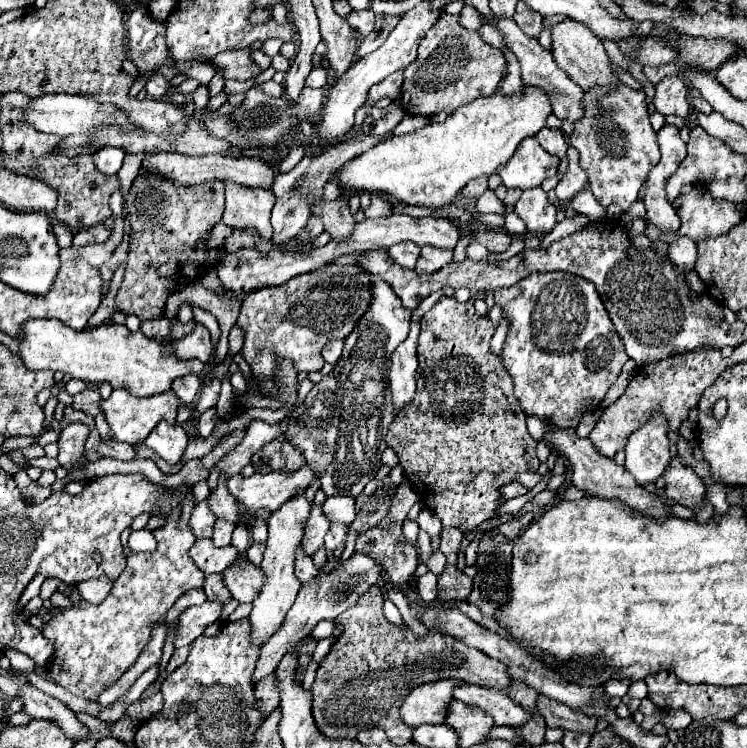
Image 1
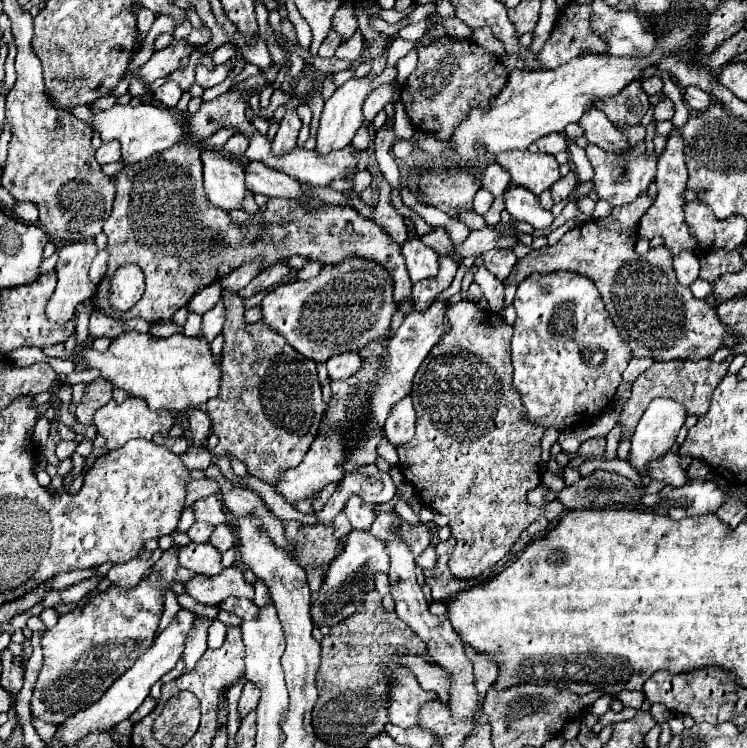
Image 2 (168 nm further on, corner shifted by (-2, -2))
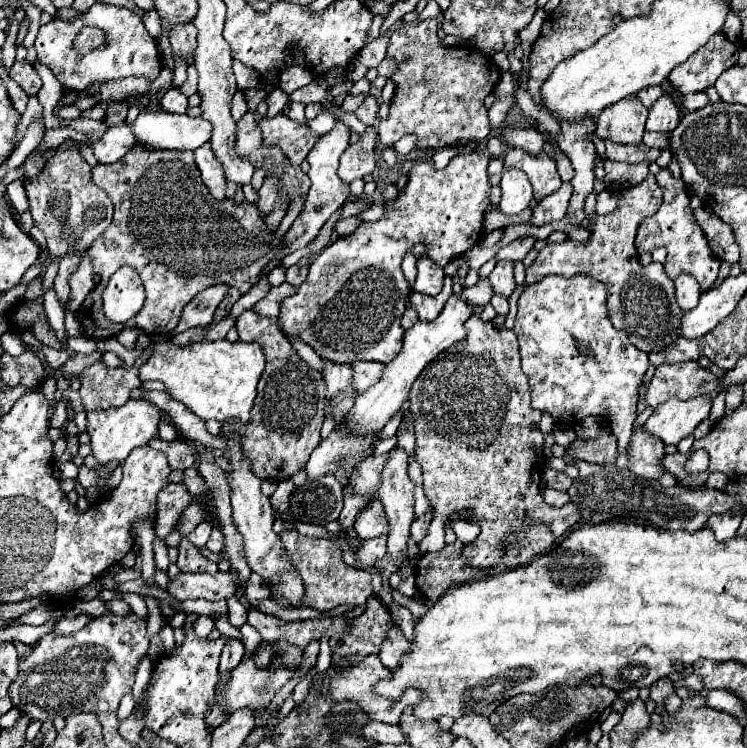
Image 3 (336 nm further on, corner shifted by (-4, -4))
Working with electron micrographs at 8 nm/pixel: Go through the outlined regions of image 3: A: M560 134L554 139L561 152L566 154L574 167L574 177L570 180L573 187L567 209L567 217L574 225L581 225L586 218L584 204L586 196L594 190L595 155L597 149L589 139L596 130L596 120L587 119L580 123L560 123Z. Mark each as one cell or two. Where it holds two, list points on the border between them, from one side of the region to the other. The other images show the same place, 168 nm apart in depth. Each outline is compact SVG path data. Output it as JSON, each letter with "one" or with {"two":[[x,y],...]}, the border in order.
{"A":"one"}

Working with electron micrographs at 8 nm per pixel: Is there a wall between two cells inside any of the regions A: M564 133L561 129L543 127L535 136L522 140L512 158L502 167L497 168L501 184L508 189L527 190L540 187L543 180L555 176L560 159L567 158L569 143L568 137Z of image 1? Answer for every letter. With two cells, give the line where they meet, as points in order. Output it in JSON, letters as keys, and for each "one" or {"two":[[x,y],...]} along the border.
{"A":{"two":[[535,136],[537,141],[549,153],[553,153],[559,159]]}}

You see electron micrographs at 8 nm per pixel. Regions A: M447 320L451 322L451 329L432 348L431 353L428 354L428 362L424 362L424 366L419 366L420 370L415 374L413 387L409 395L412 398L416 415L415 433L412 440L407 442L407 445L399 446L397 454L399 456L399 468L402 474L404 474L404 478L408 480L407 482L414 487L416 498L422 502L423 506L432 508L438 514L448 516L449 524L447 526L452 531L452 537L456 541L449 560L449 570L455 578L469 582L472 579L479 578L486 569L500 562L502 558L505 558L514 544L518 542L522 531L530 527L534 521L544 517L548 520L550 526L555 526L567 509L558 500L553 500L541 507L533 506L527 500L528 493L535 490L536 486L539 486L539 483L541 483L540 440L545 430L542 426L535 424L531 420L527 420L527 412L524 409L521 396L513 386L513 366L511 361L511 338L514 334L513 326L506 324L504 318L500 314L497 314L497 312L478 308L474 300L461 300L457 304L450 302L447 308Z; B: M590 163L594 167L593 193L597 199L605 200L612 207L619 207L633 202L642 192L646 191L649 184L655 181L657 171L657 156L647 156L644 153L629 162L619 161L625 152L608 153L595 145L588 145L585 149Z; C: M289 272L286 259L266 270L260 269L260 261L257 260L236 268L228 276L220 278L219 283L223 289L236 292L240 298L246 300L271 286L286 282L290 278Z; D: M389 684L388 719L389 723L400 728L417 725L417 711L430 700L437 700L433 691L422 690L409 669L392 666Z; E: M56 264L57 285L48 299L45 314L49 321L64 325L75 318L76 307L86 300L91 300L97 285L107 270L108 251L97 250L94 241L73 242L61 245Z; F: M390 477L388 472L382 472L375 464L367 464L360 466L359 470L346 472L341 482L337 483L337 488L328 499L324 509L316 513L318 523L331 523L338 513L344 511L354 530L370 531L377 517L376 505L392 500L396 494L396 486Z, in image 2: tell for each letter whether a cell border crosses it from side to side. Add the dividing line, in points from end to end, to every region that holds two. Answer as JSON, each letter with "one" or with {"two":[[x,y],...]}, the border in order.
{"A":"one","B":"one","C":{"two":[[261,270],[248,283],[236,292]]},"D":"one","E":{"two":[[99,251],[93,257],[88,268],[88,275],[97,284]]},"F":{"two":[[375,505],[364,501],[354,494],[346,502],[343,510]]}}

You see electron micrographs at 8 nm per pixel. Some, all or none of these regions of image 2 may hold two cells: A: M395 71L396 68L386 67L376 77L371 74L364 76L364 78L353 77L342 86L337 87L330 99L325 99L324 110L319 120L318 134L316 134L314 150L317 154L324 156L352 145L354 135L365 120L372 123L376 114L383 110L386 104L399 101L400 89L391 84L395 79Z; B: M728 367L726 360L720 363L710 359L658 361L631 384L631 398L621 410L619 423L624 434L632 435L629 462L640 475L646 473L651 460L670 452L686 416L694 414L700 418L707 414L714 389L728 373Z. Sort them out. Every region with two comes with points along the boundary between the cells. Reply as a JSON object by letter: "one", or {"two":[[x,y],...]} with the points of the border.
{"A":{"two":[[390,83],[378,85],[363,100],[360,113],[365,119]]},"B":{"two":[[689,414],[681,401],[666,396],[656,397],[639,417],[633,433]]}}

